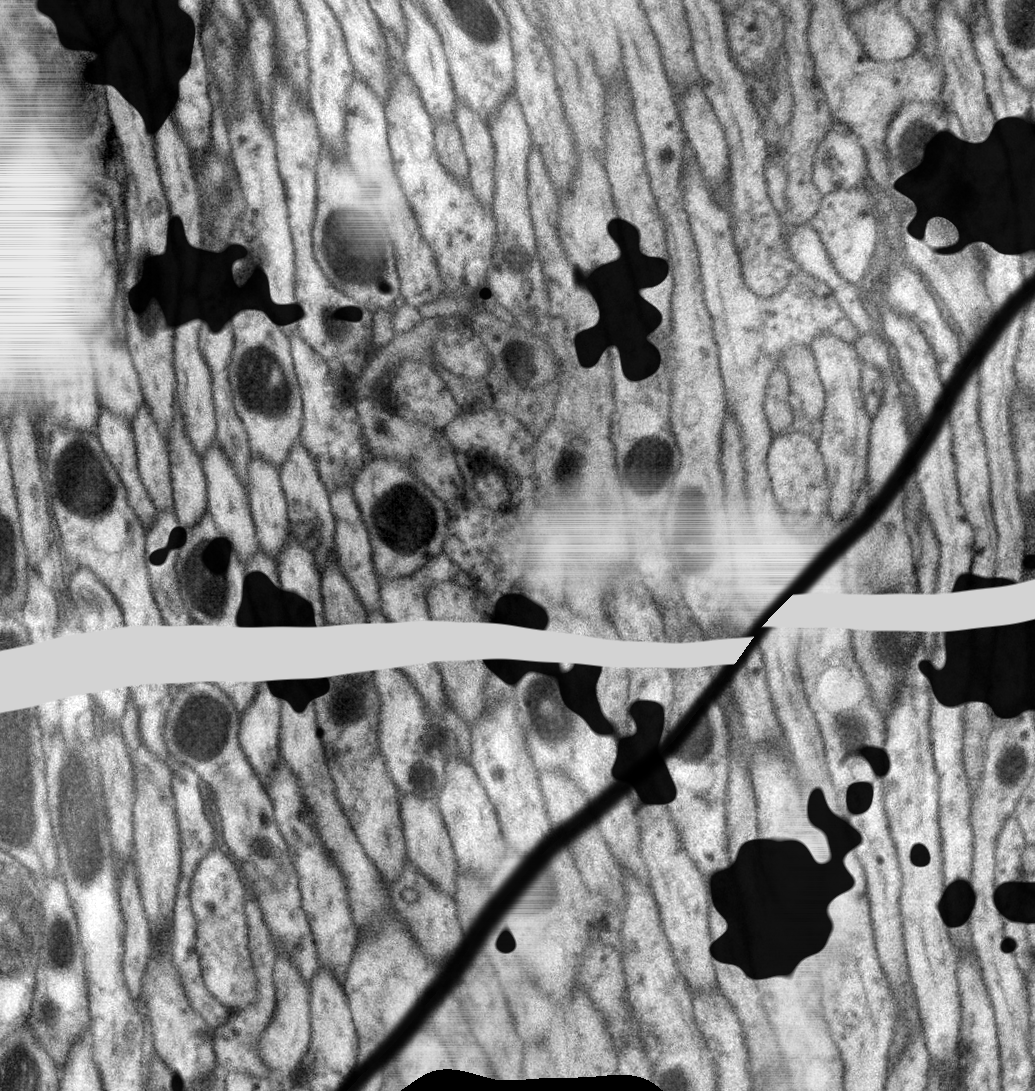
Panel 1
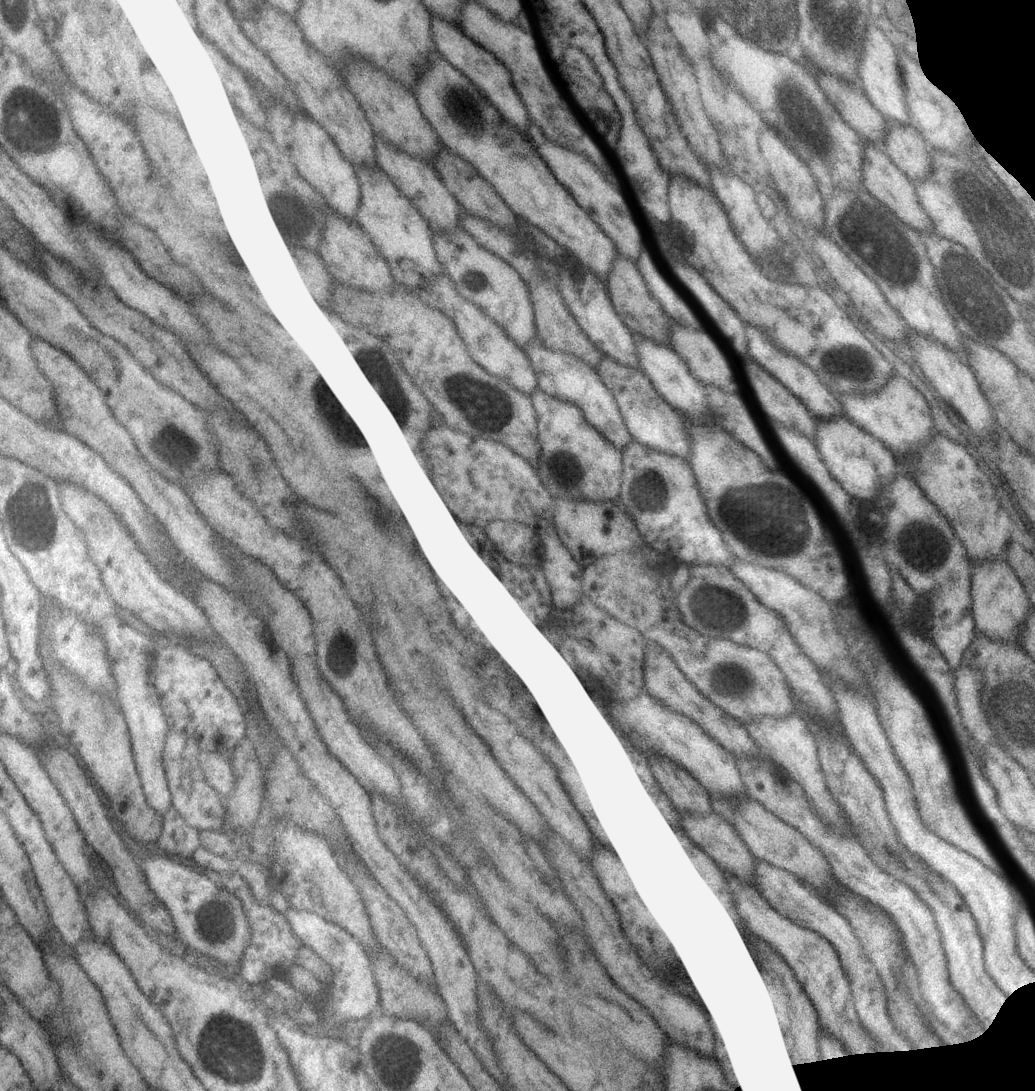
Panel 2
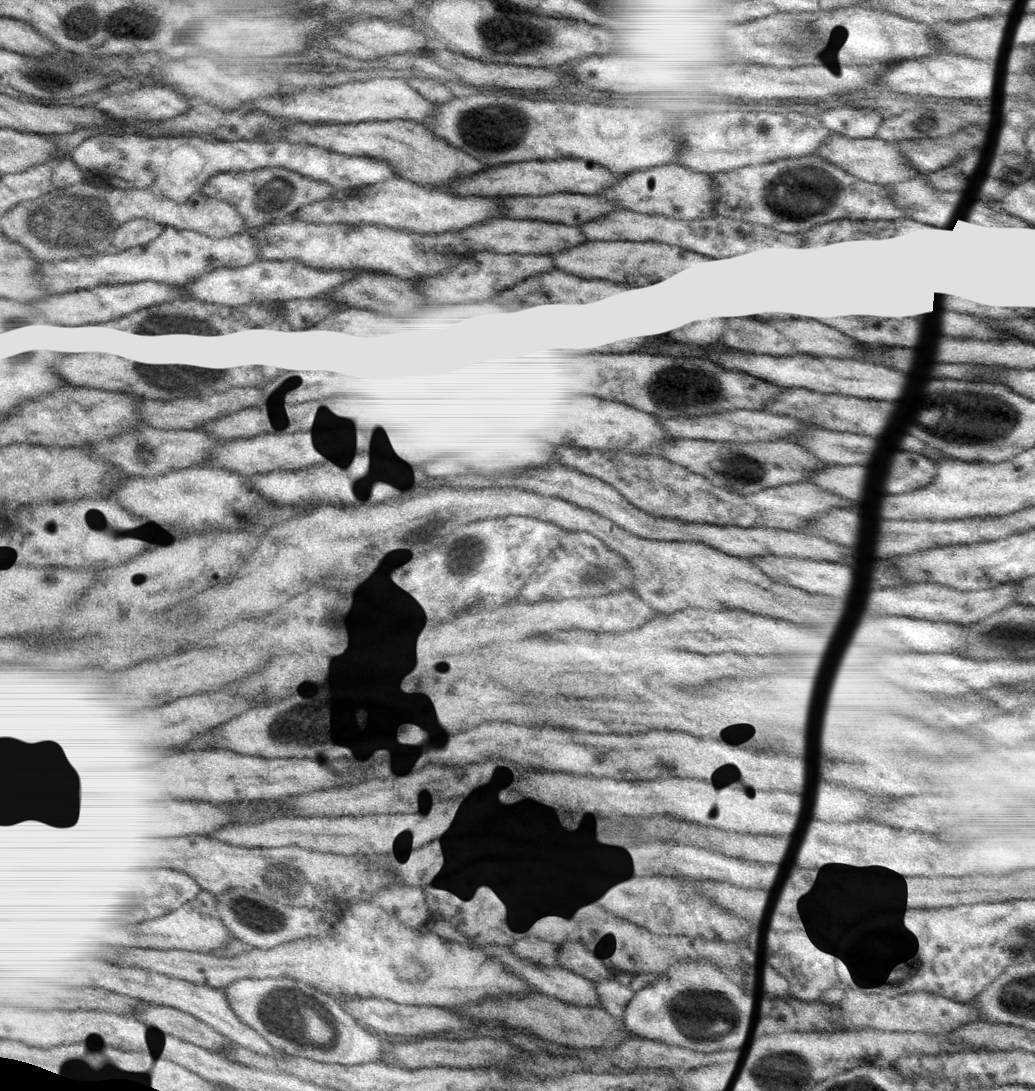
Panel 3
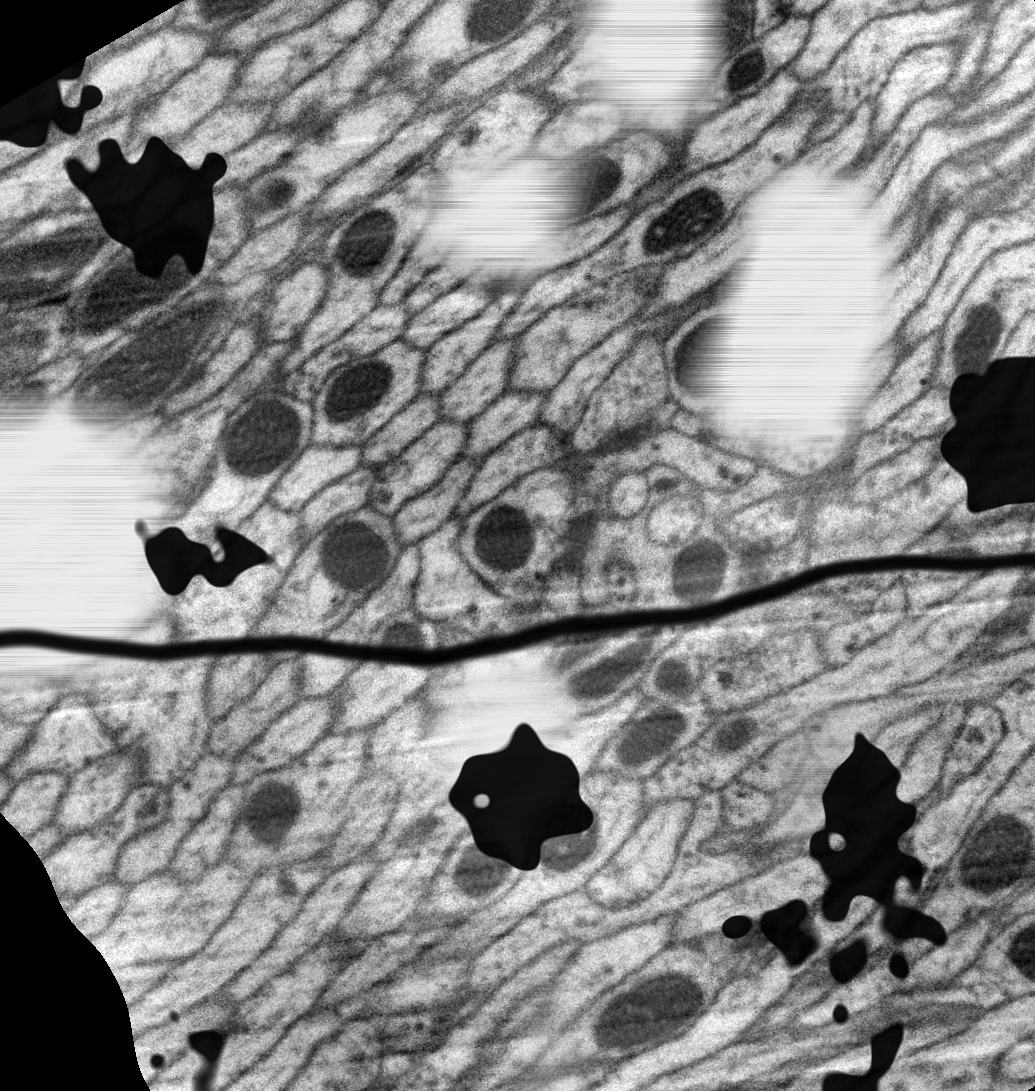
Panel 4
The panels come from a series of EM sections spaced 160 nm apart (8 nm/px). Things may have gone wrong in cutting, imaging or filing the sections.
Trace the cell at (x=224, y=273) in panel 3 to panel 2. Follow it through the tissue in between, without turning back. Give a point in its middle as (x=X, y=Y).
(x=589, y=187)

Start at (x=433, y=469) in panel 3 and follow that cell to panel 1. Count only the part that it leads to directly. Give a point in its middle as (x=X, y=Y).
(x=405, y=523)

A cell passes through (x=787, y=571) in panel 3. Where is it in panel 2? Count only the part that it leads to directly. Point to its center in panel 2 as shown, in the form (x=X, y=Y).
(x=652, y=727)

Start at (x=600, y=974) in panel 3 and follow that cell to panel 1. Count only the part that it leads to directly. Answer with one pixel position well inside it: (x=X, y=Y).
(x=847, y=432)

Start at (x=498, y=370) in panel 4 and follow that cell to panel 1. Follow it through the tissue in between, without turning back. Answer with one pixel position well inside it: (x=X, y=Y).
(x=267, y=502)

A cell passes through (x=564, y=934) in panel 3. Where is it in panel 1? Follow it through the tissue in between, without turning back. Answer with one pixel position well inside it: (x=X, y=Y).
(x=801, y=363)

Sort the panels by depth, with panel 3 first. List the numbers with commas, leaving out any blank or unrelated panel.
3, 2, 1, 4

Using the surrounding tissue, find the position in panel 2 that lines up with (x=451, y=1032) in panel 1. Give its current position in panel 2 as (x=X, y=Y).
(x=294, y=49)

